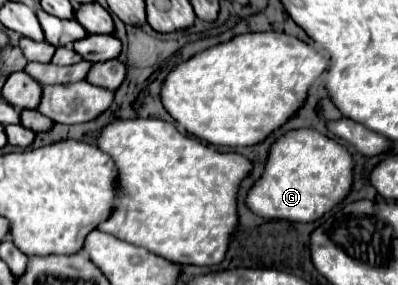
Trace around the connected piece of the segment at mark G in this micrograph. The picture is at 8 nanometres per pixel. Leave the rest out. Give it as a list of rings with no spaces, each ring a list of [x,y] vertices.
[[[313,129],[291,131],[271,147],[265,173],[251,189],[247,205],[265,219],[313,223],[351,193],[353,169],[353,155],[335,139]]]

